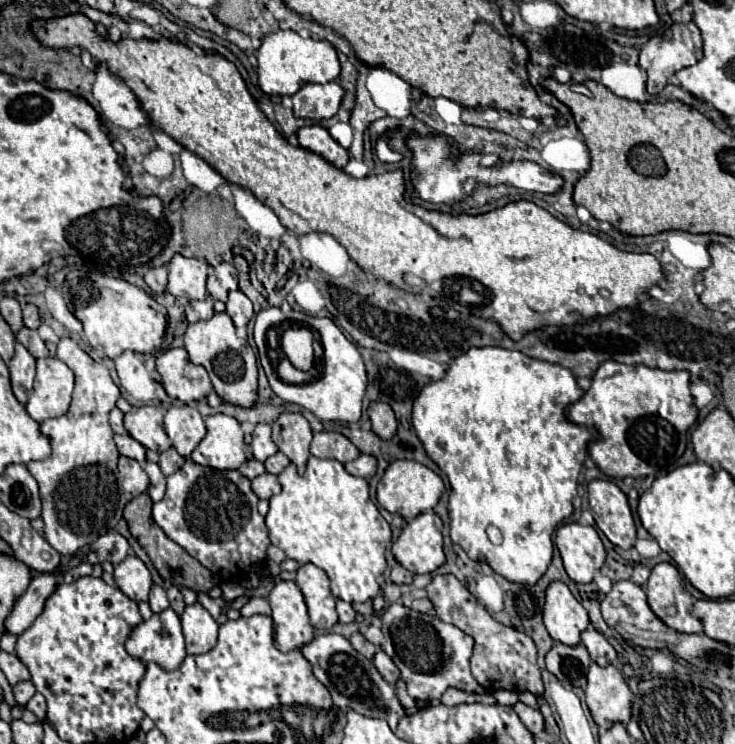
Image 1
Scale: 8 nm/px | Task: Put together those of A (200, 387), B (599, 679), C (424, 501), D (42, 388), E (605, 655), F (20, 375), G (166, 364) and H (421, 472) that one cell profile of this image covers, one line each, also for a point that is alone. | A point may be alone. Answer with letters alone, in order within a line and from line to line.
A G
B
C H
D
E
F

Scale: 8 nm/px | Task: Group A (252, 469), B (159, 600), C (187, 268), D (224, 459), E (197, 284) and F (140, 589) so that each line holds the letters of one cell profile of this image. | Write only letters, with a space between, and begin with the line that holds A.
A
B
C E
D
F

